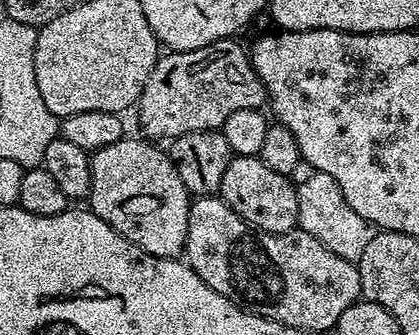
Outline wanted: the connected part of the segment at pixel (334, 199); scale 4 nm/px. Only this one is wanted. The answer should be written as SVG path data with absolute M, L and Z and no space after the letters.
M313 170L308 177L297 184L298 195L297 226L304 233L314 236L324 247L338 255L339 258L356 263L359 262L362 252L366 251L367 244L373 238L375 228L347 203L339 190L337 181L325 172Z

